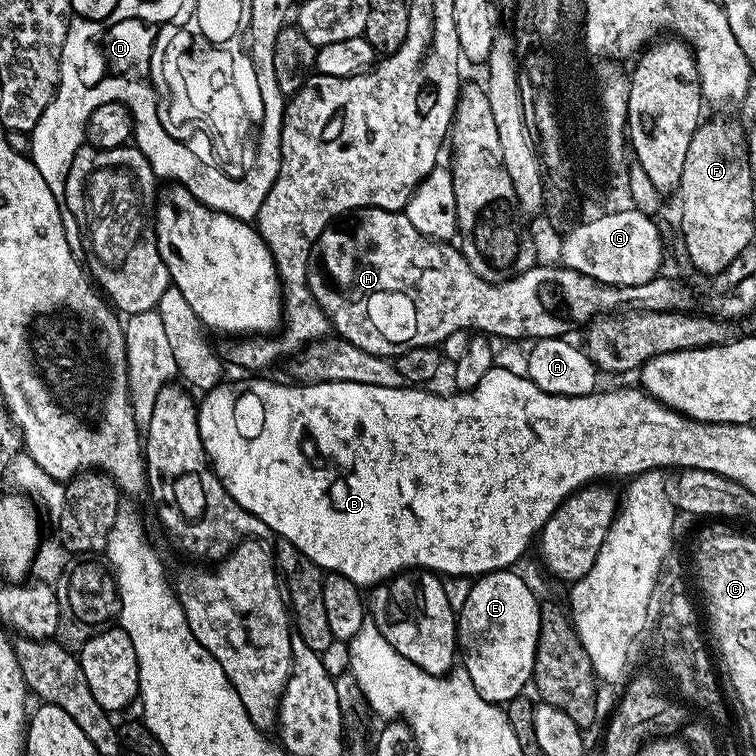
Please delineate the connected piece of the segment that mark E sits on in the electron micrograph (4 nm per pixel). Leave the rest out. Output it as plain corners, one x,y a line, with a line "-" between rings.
516,570
486,572
471,581
472,589
466,604
458,613
458,648
462,653
462,667
469,672
474,689
488,703
507,705
508,701
521,695
524,687
532,684
534,658
540,637
540,605
532,588
516,573

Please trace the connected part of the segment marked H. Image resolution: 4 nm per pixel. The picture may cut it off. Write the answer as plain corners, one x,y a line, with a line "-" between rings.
361,208
351,218
345,219
341,228
337,226
329,226
325,232
316,240
316,244
312,248
312,257
308,263
308,289
313,298
318,302
318,306
322,308
328,319
331,331
339,339
350,342
354,346
358,346
362,350
366,350
375,356
383,356
385,358
395,358
401,352
406,352
414,347
430,347
440,346
446,338
450,338
450,334
455,332
463,332
471,329
473,324
475,331
480,334
487,334
489,337
496,338
501,336
504,340
528,340
527,342
535,342
538,340
554,340
564,338
569,335
572,324
581,324
587,326
593,320
601,316
610,316
613,314
623,314
625,312
686,312
691,313
692,308
696,304
696,292
688,284
683,284
680,280
675,280
672,276
661,274
655,276
650,282
642,282
634,286
618,286
616,284
600,284
594,278
590,278
586,274
578,274
578,270
570,270
563,266
557,266
555,263
544,264
537,263
535,268
526,269
524,273
518,273
517,276
511,277
500,283
492,283
484,281
471,269
470,262
466,262
464,253
459,247
452,242
441,242
439,240
430,240
418,230
414,230
410,218
404,216
403,211
392,212
389,208

